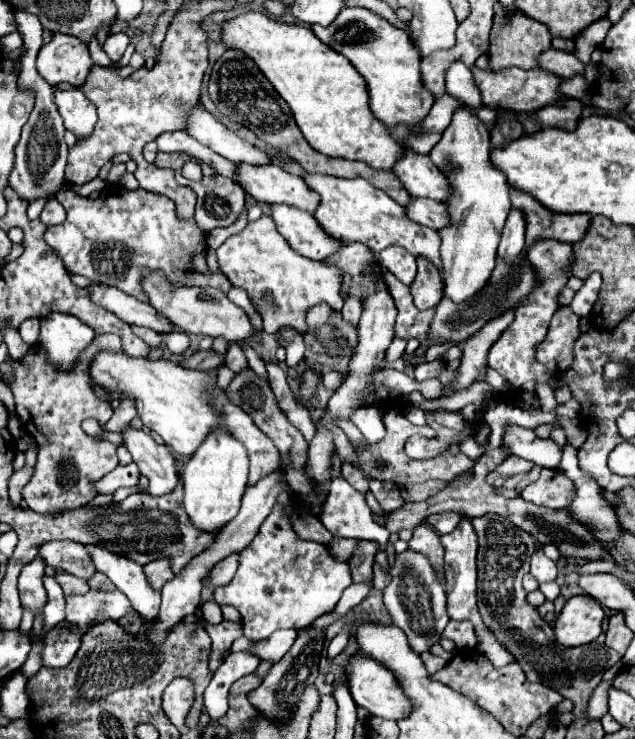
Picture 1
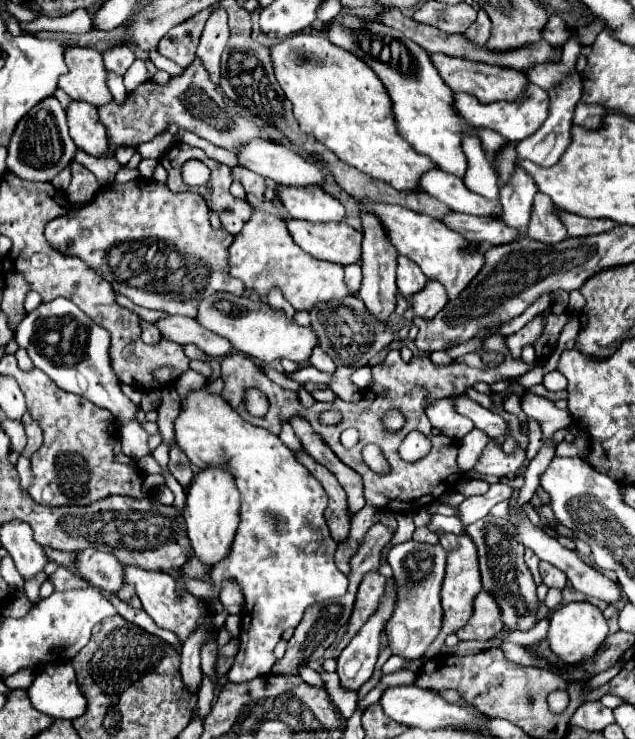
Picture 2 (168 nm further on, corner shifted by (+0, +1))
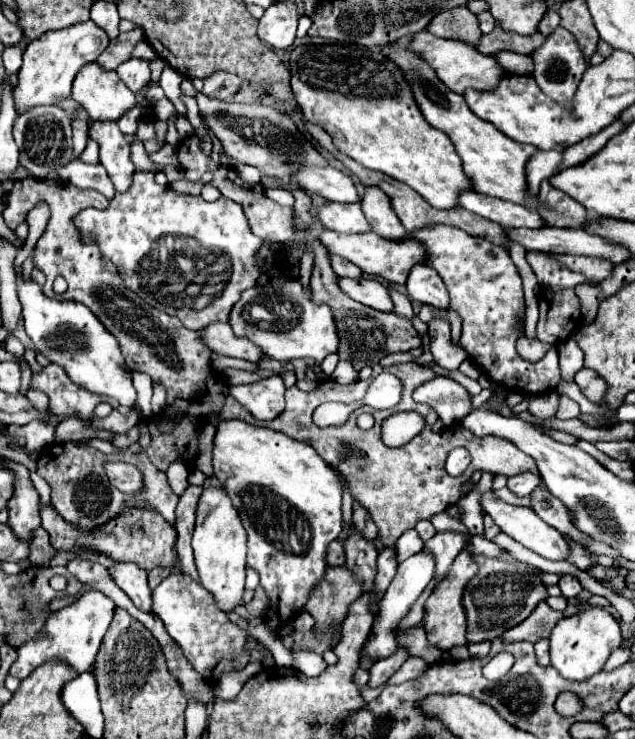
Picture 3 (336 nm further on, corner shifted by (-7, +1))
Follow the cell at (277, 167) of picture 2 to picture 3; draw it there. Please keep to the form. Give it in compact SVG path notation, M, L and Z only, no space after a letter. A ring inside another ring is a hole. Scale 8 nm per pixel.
M303 166L295 178L305 188L305 192L319 194L329 202L355 204L361 200L351 176L333 166L325 166L325 168Z

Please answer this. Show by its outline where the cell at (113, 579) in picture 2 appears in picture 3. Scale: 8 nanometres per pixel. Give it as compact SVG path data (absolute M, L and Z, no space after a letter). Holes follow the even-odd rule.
M121 562L113 568L109 568L111 578L117 582L117 586L133 600L133 604L143 612L153 612L151 608L151 588L147 582L147 570L139 568L131 562Z

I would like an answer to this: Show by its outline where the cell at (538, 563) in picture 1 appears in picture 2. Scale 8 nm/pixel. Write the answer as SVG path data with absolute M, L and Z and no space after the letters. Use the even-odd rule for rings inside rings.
M540 562L538 564L538 568L540 568L540 576L542 576L542 584L546 584L548 588L564 588L566 586L566 576L564 576L564 572L560 572L556 566L552 566L552 564L548 564L548 562Z

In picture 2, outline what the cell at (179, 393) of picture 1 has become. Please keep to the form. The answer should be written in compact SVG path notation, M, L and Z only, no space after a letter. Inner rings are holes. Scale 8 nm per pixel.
M206 386L188 392L180 400L180 412L174 420L174 438L182 452L186 452L188 460L204 468L208 464L228 462L236 476L236 486L242 494L242 508L240 508L240 526L236 538L232 542L228 558L220 560L210 572L212 582L194 582L190 580L188 592L196 598L218 598L222 584L226 580L234 580L244 596L244 610L242 610L242 634L240 634L240 650L230 666L226 678L230 682L244 682L256 676L264 676L270 672L274 658L274 646L278 644L280 636L288 628L296 628L302 620L302 614L308 606L324 602L328 598L344 596L348 588L348 578L336 568L334 552L336 542L330 536L330 530L324 520L324 508L328 496L320 482L296 462L292 450L272 432L264 432L264 428L246 422L234 408L224 404L222 394L210 394Z

